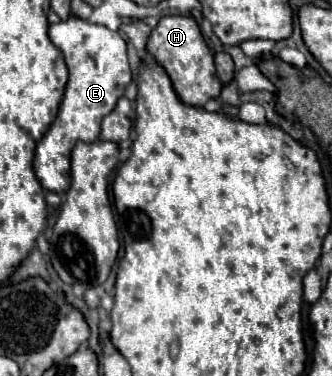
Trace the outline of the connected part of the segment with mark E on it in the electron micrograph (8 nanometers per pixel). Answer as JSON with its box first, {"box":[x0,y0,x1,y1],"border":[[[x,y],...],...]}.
{"box":[33,17,131,193],"border":[[[69,17],[55,25],[49,25],[49,39],[63,53],[69,81],[65,89],[65,97],[59,107],[57,119],[51,123],[49,131],[37,143],[33,169],[39,183],[47,191],[63,193],[71,185],[71,169],[69,155],[77,141],[93,143],[101,133],[101,119],[115,109],[119,97],[123,97],[125,87],[131,83],[131,67],[127,61],[127,43],[117,33],[103,25],[89,23],[79,17]]]}

